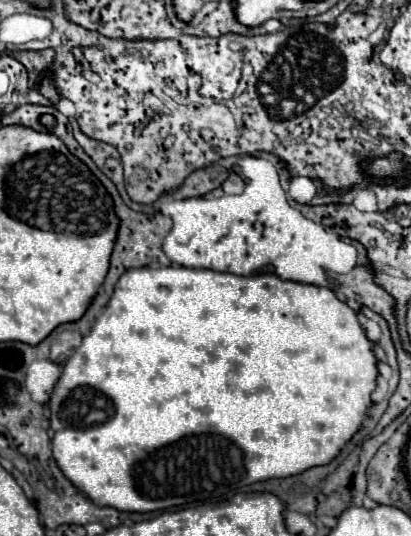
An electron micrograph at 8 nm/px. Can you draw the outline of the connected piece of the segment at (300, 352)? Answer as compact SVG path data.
M187 267L129 269L117 281L105 311L61 367L61 377L47 401L49 427L53 431L51 449L63 475L99 507L147 513L169 507L215 505L231 499L245 485L273 477L291 477L335 459L361 427L365 413L371 407L371 391L375 385L377 359L373 343L361 329L357 313L347 303L339 301L327 287L281 281L277 275L269 273L241 276Z

